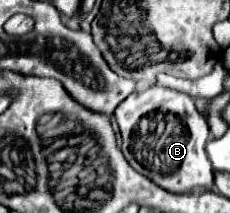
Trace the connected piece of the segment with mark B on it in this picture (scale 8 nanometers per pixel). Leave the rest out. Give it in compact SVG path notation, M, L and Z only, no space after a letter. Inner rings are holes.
M149 86L145 90L131 92L115 110L115 118L123 136L123 156L127 162L143 176L153 180L155 184L163 186L175 194L187 194L195 188L211 188L213 186L213 166L207 158L205 144L209 138L209 124L207 118L197 112L195 102L189 94L165 88L165 86Z

